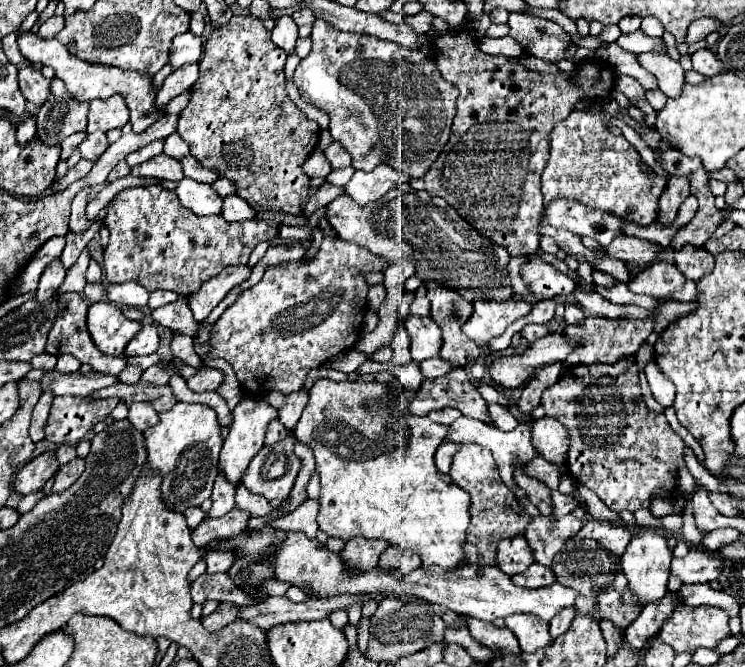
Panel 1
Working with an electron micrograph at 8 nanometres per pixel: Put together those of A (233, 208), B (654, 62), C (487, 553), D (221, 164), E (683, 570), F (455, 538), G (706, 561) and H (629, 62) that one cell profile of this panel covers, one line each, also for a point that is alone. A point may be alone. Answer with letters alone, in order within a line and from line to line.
A
B
C
D
E G
F
H

